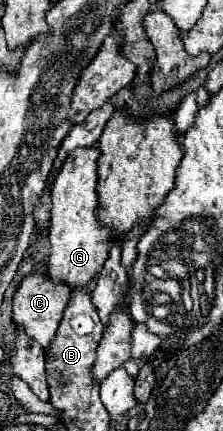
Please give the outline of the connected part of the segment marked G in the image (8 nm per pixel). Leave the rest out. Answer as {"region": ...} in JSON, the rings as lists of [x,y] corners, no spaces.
{"region":[[[78,148],[66,156],[66,164],[58,170],[52,184],[52,210],[50,210],[50,278],[68,282],[70,286],[86,286],[100,272],[110,252],[110,240],[106,240],[106,228],[98,228],[94,220],[94,208],[98,208],[98,148]]]}

